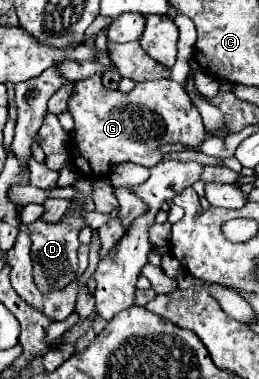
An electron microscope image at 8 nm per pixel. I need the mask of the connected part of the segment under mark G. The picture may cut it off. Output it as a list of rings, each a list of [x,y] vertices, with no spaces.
[[[90,75],[76,83],[68,109],[74,115],[74,131],[70,135],[74,143],[78,141],[74,147],[74,165],[84,177],[92,175],[92,179],[108,177],[112,167],[124,161],[152,167],[162,161],[158,149],[166,143],[188,145],[196,151],[206,137],[200,113],[192,107],[184,87],[172,79],[136,83],[128,95],[122,95],[104,89],[100,75]]]

